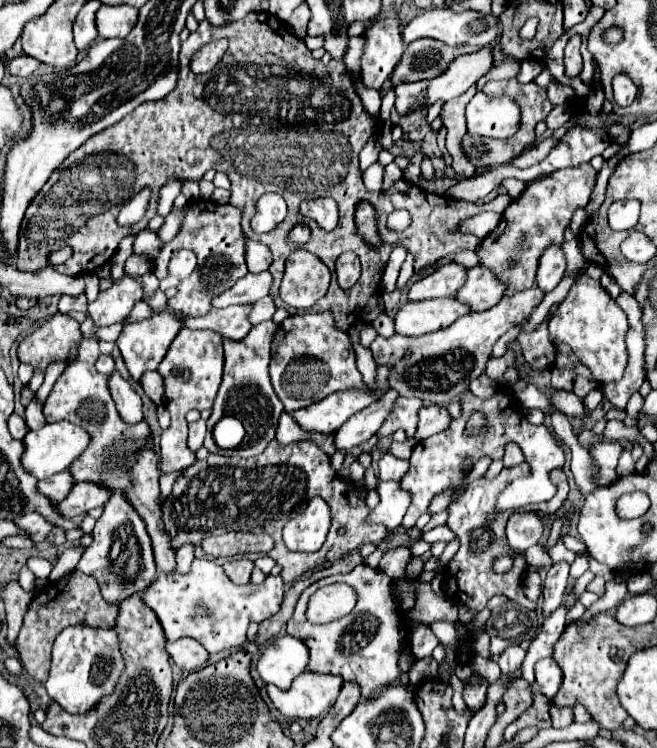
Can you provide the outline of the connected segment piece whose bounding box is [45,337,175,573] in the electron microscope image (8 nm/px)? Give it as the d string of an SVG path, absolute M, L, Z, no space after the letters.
M95 337L84 338L79 345L79 357L71 363L67 363L63 375L55 381L47 401L45 401L45 421L47 423L55 423L55 421L71 421L79 427L83 427L91 441L85 449L83 455L79 455L73 463L71 463L71 477L75 483L81 483L81 481L95 481L99 485L107 485L109 489L113 489L111 493L123 493L127 497L127 501L131 501L131 505L135 507L135 511L139 513L139 517L143 517L143 523L147 525L147 533L153 541L153 553L155 553L155 563L157 563L157 569L161 569L163 573L171 573L173 567L175 567L175 551L171 549L169 545L169 537L167 533L163 531L163 523L161 523L161 503L157 501L159 497L159 457L153 449L143 449L143 445L147 445L147 435L149 435L149 423L147 421L139 421L135 425L127 425L117 409L115 409L115 403L109 395L109 389L107 389L107 377L101 375L97 371L95 364L97 357L100 356L99 341Z

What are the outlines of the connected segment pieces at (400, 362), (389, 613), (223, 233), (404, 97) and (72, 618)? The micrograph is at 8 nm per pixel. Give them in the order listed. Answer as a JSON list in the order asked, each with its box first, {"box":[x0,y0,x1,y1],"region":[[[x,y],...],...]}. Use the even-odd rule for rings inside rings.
[{"box":[371,285,541,407],"region":[[[533,285],[531,289],[515,293],[513,297],[503,297],[497,305],[487,311],[459,317],[459,321],[455,321],[447,329],[439,329],[423,337],[377,337],[371,343],[373,359],[377,365],[387,365],[391,369],[391,377],[387,377],[387,383],[401,397],[419,397],[427,401],[427,405],[431,401],[431,405],[447,407],[455,397],[467,391],[469,383],[475,377],[485,371],[485,363],[491,355],[495,341],[513,325],[527,319],[533,309],[541,303],[541,299],[541,289]]]},{"box":[285,563,405,701],"region":[[[361,563],[345,575],[331,575],[331,577],[325,577],[313,585],[309,585],[301,593],[295,613],[293,613],[291,621],[287,621],[285,629],[287,629],[287,635],[297,637],[307,645],[307,649],[309,649],[307,671],[331,673],[331,675],[339,675],[345,683],[357,683],[361,689],[363,701],[371,699],[375,693],[379,693],[381,687],[397,681],[401,675],[397,661],[399,661],[399,651],[405,641],[405,637],[403,637],[405,631],[403,631],[399,615],[395,611],[389,577],[381,569],[373,569],[365,563]],[[337,581],[347,583],[357,591],[359,601],[357,601],[355,609],[349,615],[341,617],[339,621],[331,621],[325,625],[315,625],[311,621],[307,621],[305,611],[307,611],[309,597],[323,585],[337,583]]]},{"box":[167,201,245,317],"region":[[[193,201],[185,209],[185,223],[177,235],[177,243],[191,249],[197,255],[195,271],[183,279],[177,287],[177,295],[167,301],[173,311],[199,317],[211,311],[211,301],[235,285],[237,279],[245,277],[245,237],[241,231],[241,209],[233,205],[217,205],[211,201]]]},{"box":[395,47,493,115],"region":[[[483,47],[483,49],[475,51],[475,53],[461,55],[461,57],[457,57],[457,59],[447,67],[447,73],[443,73],[441,77],[427,79],[427,81],[415,81],[415,83],[397,85],[397,87],[395,87],[395,95],[397,95],[395,109],[397,109],[399,115],[407,115],[407,113],[411,113],[411,111],[415,111],[415,109],[427,109],[427,107],[431,107],[431,105],[437,103],[437,101],[455,99],[455,97],[463,95],[473,83],[477,83],[479,77],[483,77],[491,67],[493,67],[493,55],[491,55],[489,47]]]},{"box":[17,573,119,683],"region":[[[69,573],[67,577],[63,577],[61,581],[57,583],[47,583],[33,599],[33,603],[29,605],[29,611],[25,615],[25,621],[23,621],[23,627],[21,627],[21,633],[17,637],[17,651],[19,651],[19,659],[25,667],[25,671],[39,683],[45,683],[47,679],[47,673],[49,673],[49,663],[51,663],[51,647],[53,647],[53,641],[55,637],[61,633],[63,627],[67,625],[75,625],[75,623],[83,623],[87,621],[87,625],[91,627],[101,627],[101,629],[111,629],[115,625],[115,617],[119,613],[119,607],[115,605],[107,605],[103,599],[101,599],[101,593],[99,593],[99,585],[93,577],[87,577],[83,573]]]}]

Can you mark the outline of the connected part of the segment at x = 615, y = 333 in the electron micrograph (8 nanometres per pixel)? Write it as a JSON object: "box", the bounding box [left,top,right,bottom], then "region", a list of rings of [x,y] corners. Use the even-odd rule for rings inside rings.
{"box":[549,273,629,379],"region":[[[587,273],[579,277],[569,289],[569,295],[563,303],[559,303],[557,311],[549,321],[549,339],[563,341],[571,349],[583,365],[587,365],[595,379],[621,379],[627,367],[627,345],[625,335],[629,331],[627,315],[617,307],[617,303],[609,297],[609,293],[601,287],[599,281],[591,279]]]}

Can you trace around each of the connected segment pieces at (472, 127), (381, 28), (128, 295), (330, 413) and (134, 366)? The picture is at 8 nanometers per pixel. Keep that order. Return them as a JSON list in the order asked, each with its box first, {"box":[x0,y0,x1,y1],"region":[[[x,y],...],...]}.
[{"box":[467,93,519,139],"region":[[[477,93],[467,105],[467,131],[471,135],[489,137],[489,139],[509,139],[519,129],[519,105],[509,97],[489,99],[485,93]]]},{"box":[361,9,405,91],"region":[[[395,9],[381,11],[377,23],[365,33],[367,47],[361,57],[361,81],[365,87],[379,91],[399,63],[405,45],[399,33],[399,17]]]},{"box":[87,277,143,327],"region":[[[123,277],[123,281],[115,281],[109,291],[99,293],[97,301],[93,301],[87,307],[87,315],[93,319],[95,327],[103,325],[113,325],[129,315],[133,305],[141,301],[143,297],[143,287],[131,279]]]},{"box":[291,391,383,433],"region":[[[343,391],[333,393],[331,397],[325,397],[323,401],[297,409],[291,413],[295,423],[305,431],[315,433],[333,433],[337,431],[351,415],[361,411],[363,407],[375,403],[381,399],[383,391],[371,391],[371,393],[359,393],[359,391]]]},{"box":[117,313,183,381],"region":[[[159,313],[159,315],[153,315],[149,319],[143,319],[139,323],[129,323],[129,325],[123,327],[123,331],[117,339],[117,347],[119,347],[119,351],[125,359],[125,365],[127,365],[129,373],[135,381],[139,381],[139,377],[145,371],[155,371],[157,369],[157,365],[165,357],[171,341],[179,333],[179,329],[183,329],[183,321],[173,313]]]}]

